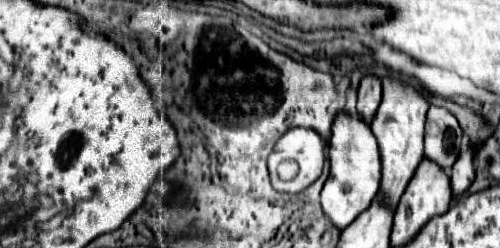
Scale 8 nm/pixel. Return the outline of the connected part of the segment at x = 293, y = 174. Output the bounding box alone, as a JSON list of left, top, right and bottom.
[268,127,324,193]

